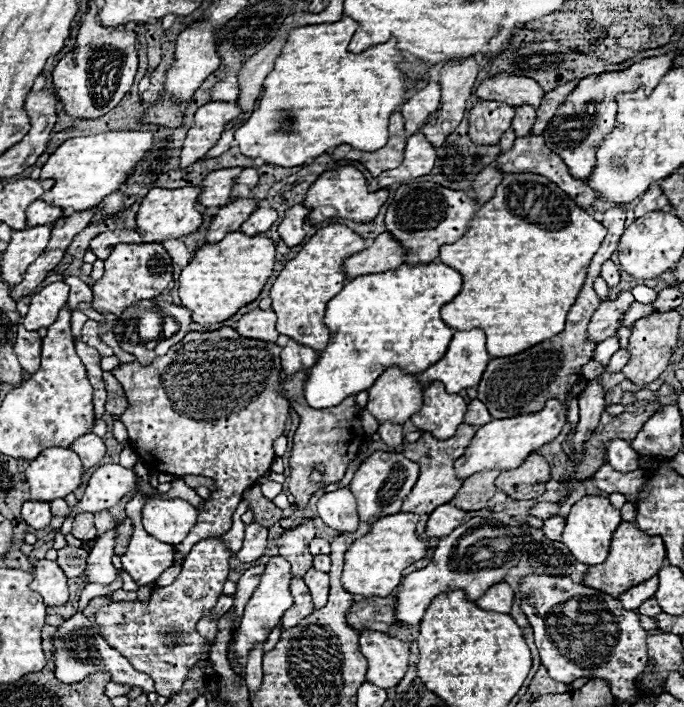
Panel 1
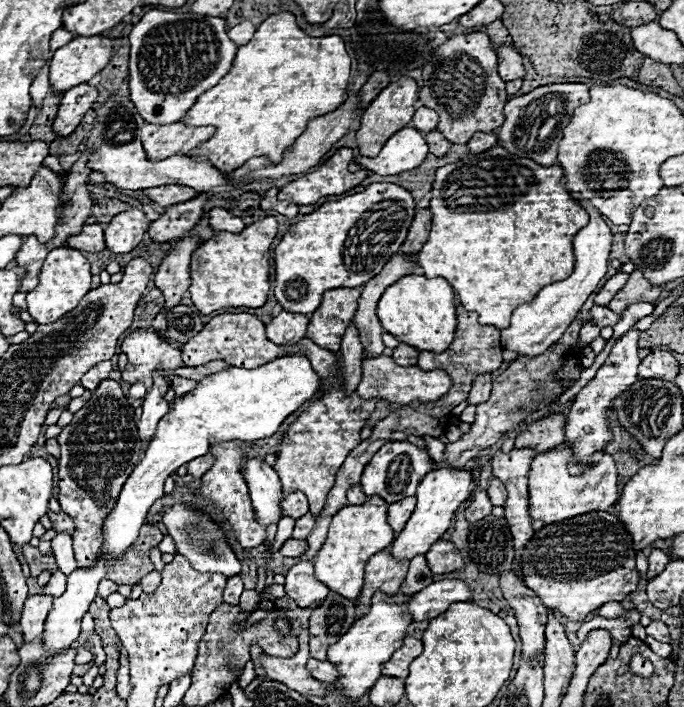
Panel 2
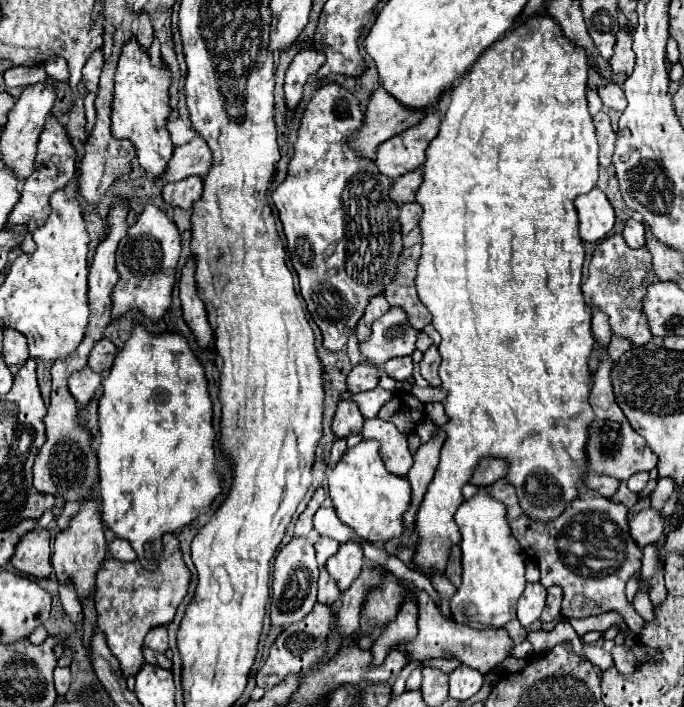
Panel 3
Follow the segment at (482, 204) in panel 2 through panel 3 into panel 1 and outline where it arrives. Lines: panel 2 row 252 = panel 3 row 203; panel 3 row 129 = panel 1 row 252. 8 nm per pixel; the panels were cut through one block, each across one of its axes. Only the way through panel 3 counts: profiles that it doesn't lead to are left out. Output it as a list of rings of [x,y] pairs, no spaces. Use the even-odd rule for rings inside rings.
[[[506,174],[494,198],[476,212],[468,232],[458,242],[440,248],[438,260],[456,268],[464,278],[460,294],[442,306],[442,320],[454,330],[482,328],[488,336],[488,354],[492,358],[518,354],[560,334],[566,314],[586,282],[592,254],[602,244],[604,236],[604,226],[596,222],[592,214],[578,208],[566,192],[544,176]]]

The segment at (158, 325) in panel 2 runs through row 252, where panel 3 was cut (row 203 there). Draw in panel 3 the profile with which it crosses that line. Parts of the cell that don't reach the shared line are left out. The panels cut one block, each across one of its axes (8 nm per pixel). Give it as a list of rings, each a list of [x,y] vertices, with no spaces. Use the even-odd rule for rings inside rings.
[[[190,176],[182,182],[170,182],[162,188],[162,198],[170,204],[170,206],[178,206],[178,208],[192,208],[192,204],[200,198],[202,194],[202,178],[198,176]]]

